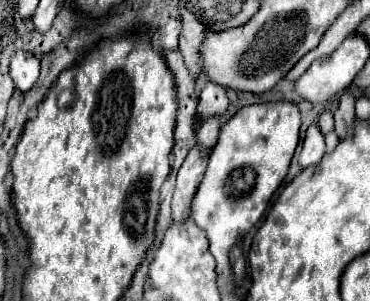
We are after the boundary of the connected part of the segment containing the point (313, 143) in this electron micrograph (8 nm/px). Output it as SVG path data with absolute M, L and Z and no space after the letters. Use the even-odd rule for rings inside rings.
M318 125L308 127L306 137L302 141L302 151L300 151L300 165L302 167L310 167L316 165L322 157L324 157L326 149L324 149L324 135L320 133Z

